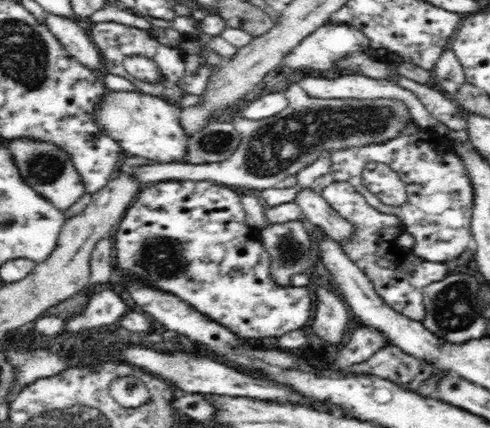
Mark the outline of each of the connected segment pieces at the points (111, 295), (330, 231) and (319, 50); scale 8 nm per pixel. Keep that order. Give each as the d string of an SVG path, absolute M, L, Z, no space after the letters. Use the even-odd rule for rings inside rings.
M108 289L94 294L86 304L82 313L70 316L65 320L66 334L82 332L90 328L111 330L117 326L120 318L130 312L128 300L122 298L121 292Z
M311 187L300 190L294 200L298 203L308 225L319 226L327 236L338 243L349 241L353 235L353 226L344 220L321 196Z
M327 22L317 28L312 34L306 36L302 43L293 49L284 60L284 64L291 68L299 68L304 71L320 70L328 73L335 61L354 55L355 53L367 53L371 46L370 40L362 31L348 23Z

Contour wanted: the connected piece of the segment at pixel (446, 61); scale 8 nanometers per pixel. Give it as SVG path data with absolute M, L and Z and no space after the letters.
M446 50L437 60L433 69L436 72L437 88L450 97L456 94L466 82L463 66L452 50Z

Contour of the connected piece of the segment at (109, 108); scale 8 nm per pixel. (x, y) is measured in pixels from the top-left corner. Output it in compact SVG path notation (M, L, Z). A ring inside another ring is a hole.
M107 89L102 102L96 106L94 117L98 125L118 141L124 155L142 156L148 160L156 160L161 163L186 163L186 148L188 148L189 136L184 127L180 125L180 108L164 100L162 96L157 97L142 92L118 92Z

